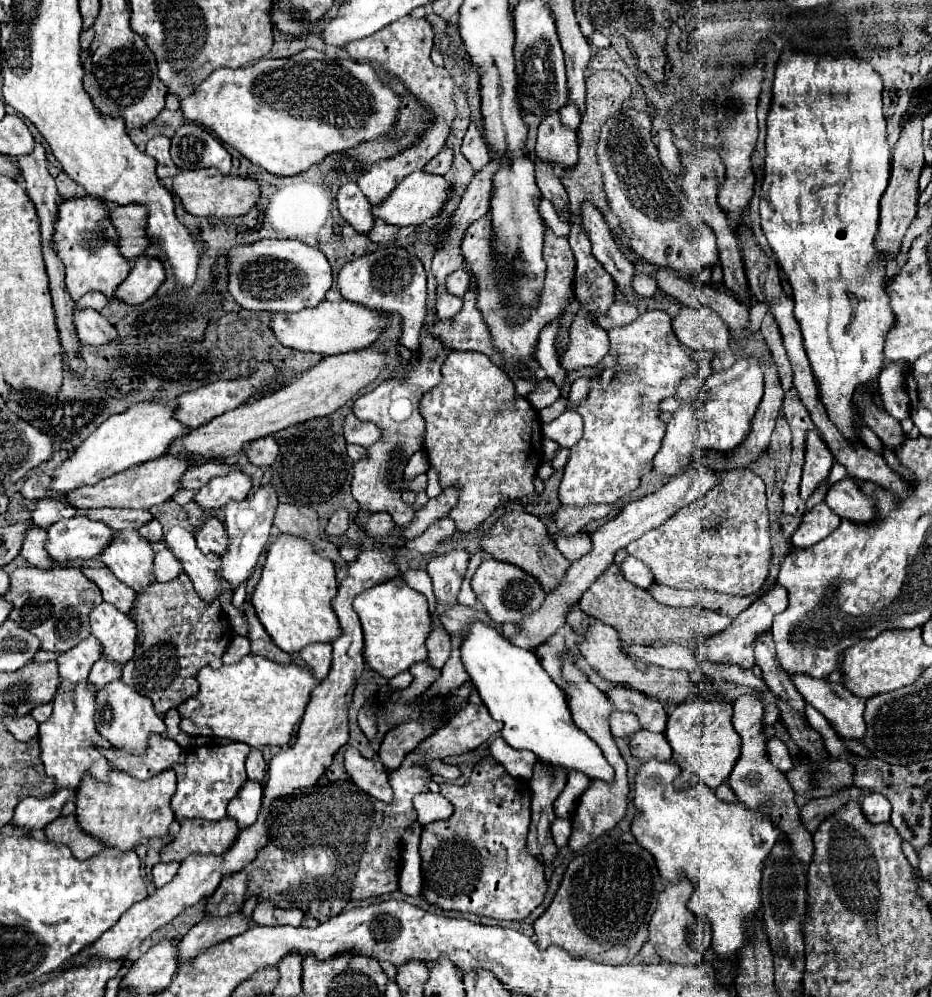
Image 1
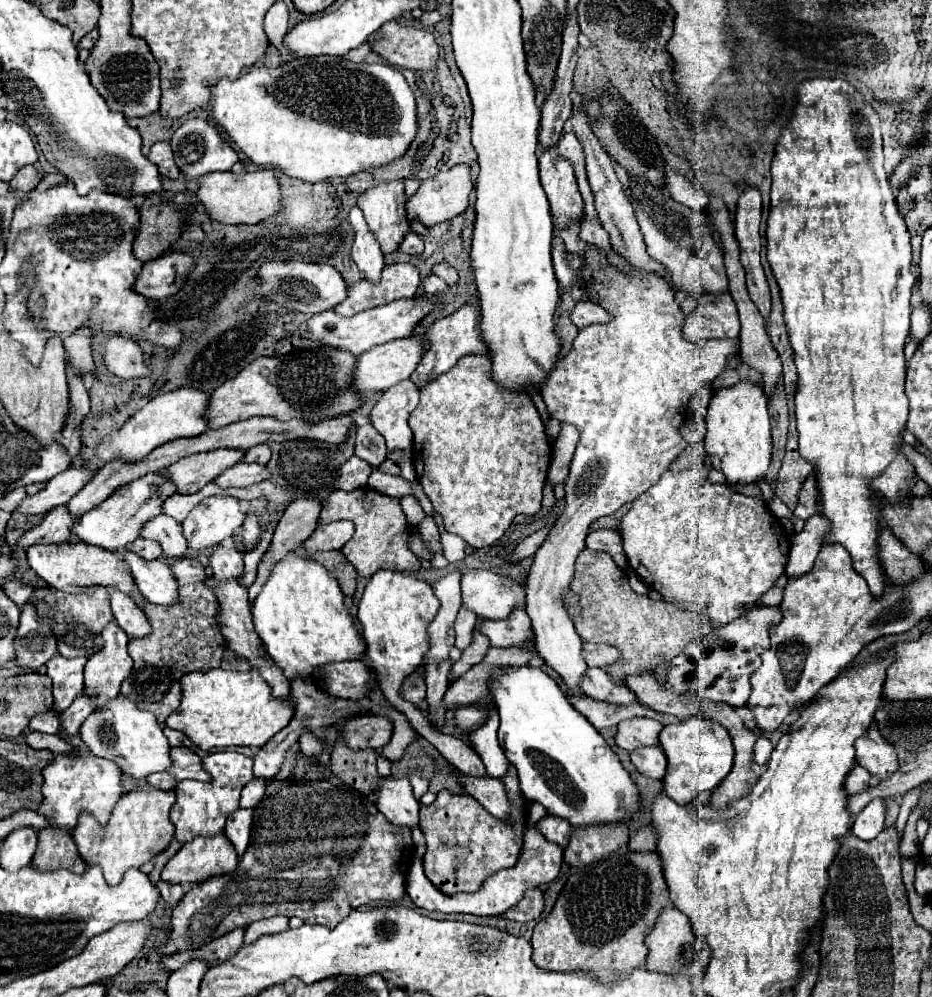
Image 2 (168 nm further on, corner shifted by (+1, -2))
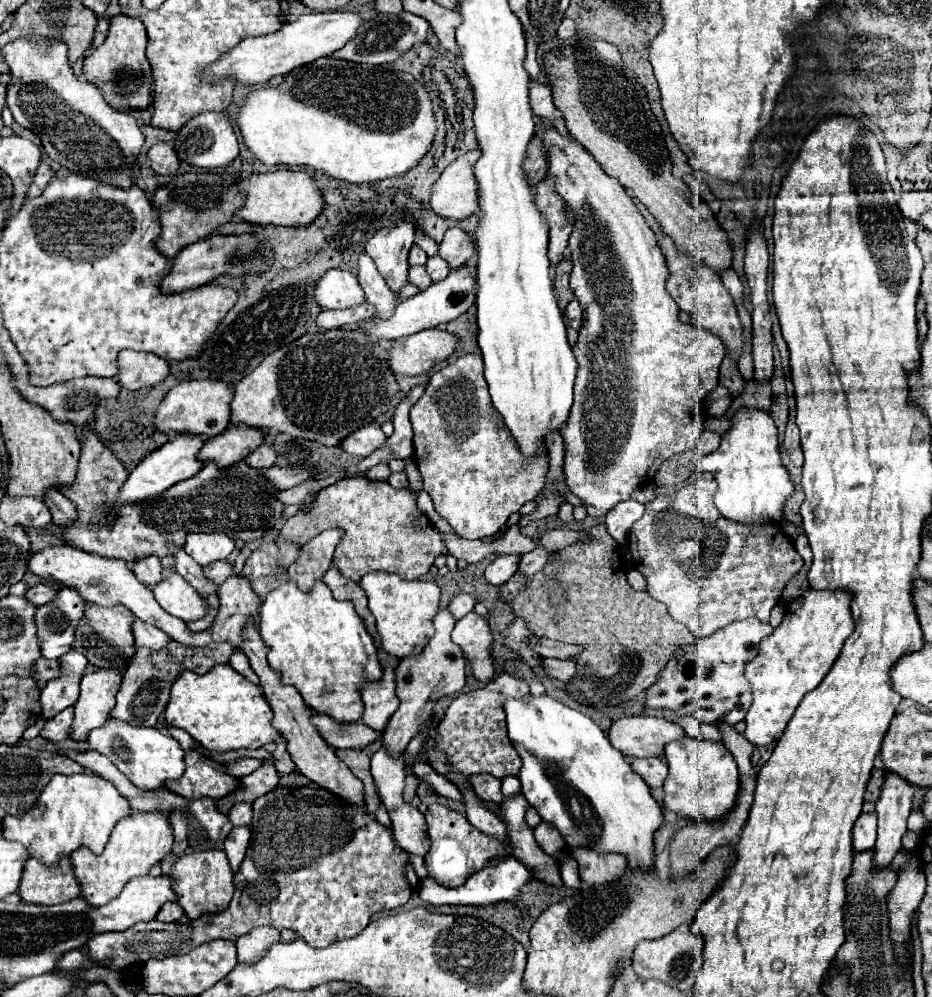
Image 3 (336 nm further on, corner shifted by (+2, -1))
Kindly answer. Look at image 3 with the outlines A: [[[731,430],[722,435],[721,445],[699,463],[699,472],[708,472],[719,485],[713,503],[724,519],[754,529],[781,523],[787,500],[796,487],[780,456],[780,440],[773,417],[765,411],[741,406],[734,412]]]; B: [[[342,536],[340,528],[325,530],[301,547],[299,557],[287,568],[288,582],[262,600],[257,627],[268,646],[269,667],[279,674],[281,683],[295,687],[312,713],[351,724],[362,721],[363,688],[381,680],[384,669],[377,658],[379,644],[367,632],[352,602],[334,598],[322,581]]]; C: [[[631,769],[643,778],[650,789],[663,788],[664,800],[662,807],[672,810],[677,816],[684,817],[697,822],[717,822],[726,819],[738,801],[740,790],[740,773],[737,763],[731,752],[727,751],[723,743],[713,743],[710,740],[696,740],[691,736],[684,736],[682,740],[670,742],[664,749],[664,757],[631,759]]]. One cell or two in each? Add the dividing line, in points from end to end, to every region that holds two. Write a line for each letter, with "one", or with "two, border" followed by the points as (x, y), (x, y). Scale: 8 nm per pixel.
A: one
B: two, border (321, 580), (319, 579), (308, 591), (303, 591), (292, 581), (288, 581)
C: two, border (663, 757), (667, 767), (667, 774), (662, 786)

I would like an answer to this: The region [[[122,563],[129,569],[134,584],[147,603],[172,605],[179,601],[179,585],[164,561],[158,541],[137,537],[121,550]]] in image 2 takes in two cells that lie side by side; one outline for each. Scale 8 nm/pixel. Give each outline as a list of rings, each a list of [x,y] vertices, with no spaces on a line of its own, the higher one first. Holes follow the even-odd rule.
[[[139,536],[125,548],[128,551],[133,551],[133,553],[136,553],[136,555],[139,555],[146,560],[164,558],[160,544],[158,544],[158,541],[153,539],[145,539]]]
[[[126,548],[120,552],[122,563],[129,569],[134,584],[136,584],[138,591],[140,591],[141,596],[144,596],[144,600],[146,600],[147,603],[172,605],[179,601],[179,585],[176,584],[172,570],[169,569],[167,561],[163,560],[164,558],[146,560],[136,555],[136,553],[133,553],[133,551],[126,550]]]

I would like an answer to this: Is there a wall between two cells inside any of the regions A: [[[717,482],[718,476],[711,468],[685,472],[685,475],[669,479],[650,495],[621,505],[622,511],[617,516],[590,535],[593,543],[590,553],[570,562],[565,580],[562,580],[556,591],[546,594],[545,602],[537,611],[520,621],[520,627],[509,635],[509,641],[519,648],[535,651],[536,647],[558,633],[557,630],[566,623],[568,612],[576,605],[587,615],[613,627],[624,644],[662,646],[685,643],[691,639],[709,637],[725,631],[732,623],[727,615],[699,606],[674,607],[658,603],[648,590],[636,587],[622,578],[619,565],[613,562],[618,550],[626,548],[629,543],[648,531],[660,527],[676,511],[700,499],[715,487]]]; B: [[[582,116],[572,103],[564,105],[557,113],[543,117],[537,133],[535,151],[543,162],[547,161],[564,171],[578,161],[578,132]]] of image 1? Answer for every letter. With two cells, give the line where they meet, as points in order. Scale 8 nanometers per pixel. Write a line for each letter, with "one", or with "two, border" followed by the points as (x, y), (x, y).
A: two, border (613, 563), (588, 587), (577, 604)
B: two, border (556, 113), (559, 120), (565, 126), (577, 133)

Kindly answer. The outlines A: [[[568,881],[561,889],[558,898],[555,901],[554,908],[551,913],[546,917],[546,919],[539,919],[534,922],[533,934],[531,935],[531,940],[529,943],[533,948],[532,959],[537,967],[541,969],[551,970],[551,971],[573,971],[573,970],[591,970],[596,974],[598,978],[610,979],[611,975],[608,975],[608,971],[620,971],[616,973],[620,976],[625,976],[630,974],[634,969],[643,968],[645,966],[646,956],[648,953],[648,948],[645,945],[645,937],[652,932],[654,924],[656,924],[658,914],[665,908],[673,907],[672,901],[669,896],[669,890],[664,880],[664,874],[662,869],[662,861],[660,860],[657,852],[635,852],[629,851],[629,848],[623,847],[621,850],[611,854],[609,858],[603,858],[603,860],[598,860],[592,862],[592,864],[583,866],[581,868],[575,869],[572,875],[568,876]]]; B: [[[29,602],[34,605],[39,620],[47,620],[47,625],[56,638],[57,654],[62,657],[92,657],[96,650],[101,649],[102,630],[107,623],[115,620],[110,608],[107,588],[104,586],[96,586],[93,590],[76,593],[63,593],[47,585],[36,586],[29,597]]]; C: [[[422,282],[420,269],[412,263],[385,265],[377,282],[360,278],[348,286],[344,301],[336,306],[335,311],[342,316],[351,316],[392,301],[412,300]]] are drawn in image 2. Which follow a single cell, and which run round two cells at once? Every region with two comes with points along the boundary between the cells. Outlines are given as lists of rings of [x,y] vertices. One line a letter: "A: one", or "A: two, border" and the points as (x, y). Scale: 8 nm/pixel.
A: one
B: one
C: one

